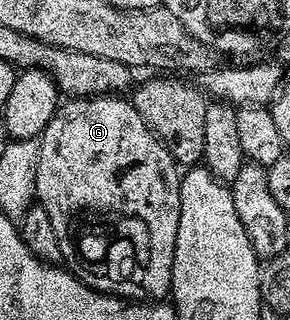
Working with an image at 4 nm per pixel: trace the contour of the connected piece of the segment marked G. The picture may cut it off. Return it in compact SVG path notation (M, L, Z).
M98 94L87 98L75 98L58 105L56 114L47 124L47 128L39 135L39 168L35 176L37 185L36 201L47 208L47 216L51 216L51 224L55 228L55 236L59 236L59 248L64 265L70 274L75 275L83 284L87 284L99 294L116 294L126 300L145 300L157 304L170 297L173 289L173 261L175 260L175 236L179 232L179 188L181 174L171 152L158 140L152 128L145 123L143 116L134 108L132 101L125 96Z

